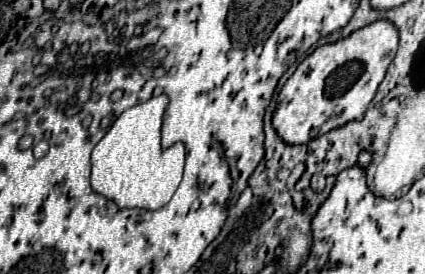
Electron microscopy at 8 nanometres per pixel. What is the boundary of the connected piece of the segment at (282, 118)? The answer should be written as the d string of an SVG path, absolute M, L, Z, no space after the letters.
M375 21L355 33L351 33L347 39L337 41L337 43L329 43L323 47L317 47L297 69L295 73L287 79L287 83L283 85L279 99L277 99L277 107L273 111L273 127L277 131L277 135L287 143L287 145L303 145L313 141L319 135L325 135L337 127L343 127L349 121L361 119L367 111L367 105L371 103L371 99L375 97L375 91L379 87L379 83L385 77L387 67L391 65L395 53L397 53L397 43L399 43L399 35L393 23L389 21Z

